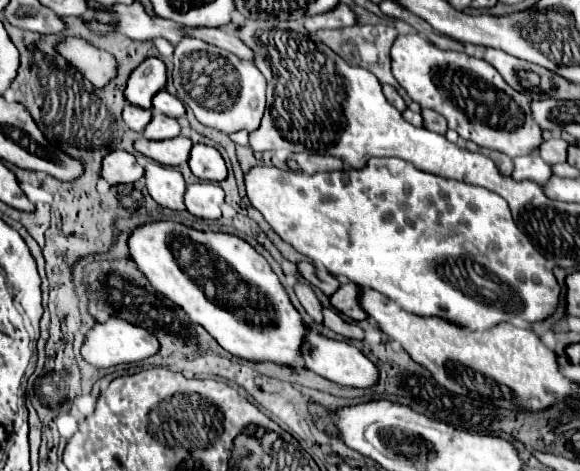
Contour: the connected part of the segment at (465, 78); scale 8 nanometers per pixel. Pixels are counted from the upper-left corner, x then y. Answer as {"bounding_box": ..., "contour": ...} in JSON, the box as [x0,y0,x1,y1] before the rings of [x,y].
{"bounding_box":[391,33,543,159],"contour":[[[413,33],[395,39],[391,47],[391,69],[393,77],[415,103],[441,113],[449,129],[479,147],[501,151],[513,159],[531,155],[543,143],[541,127],[533,121],[533,113],[529,113],[531,101],[523,93],[511,89],[497,69],[483,59],[467,53],[443,51]]]}

